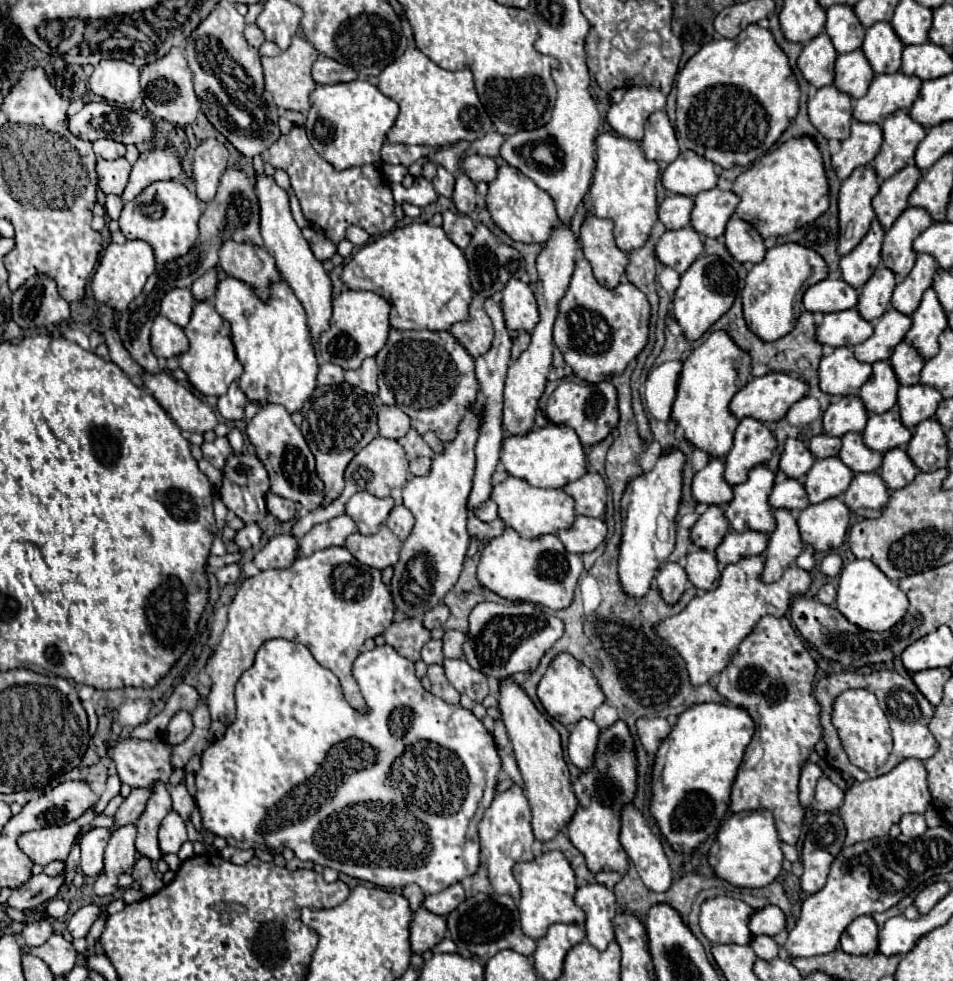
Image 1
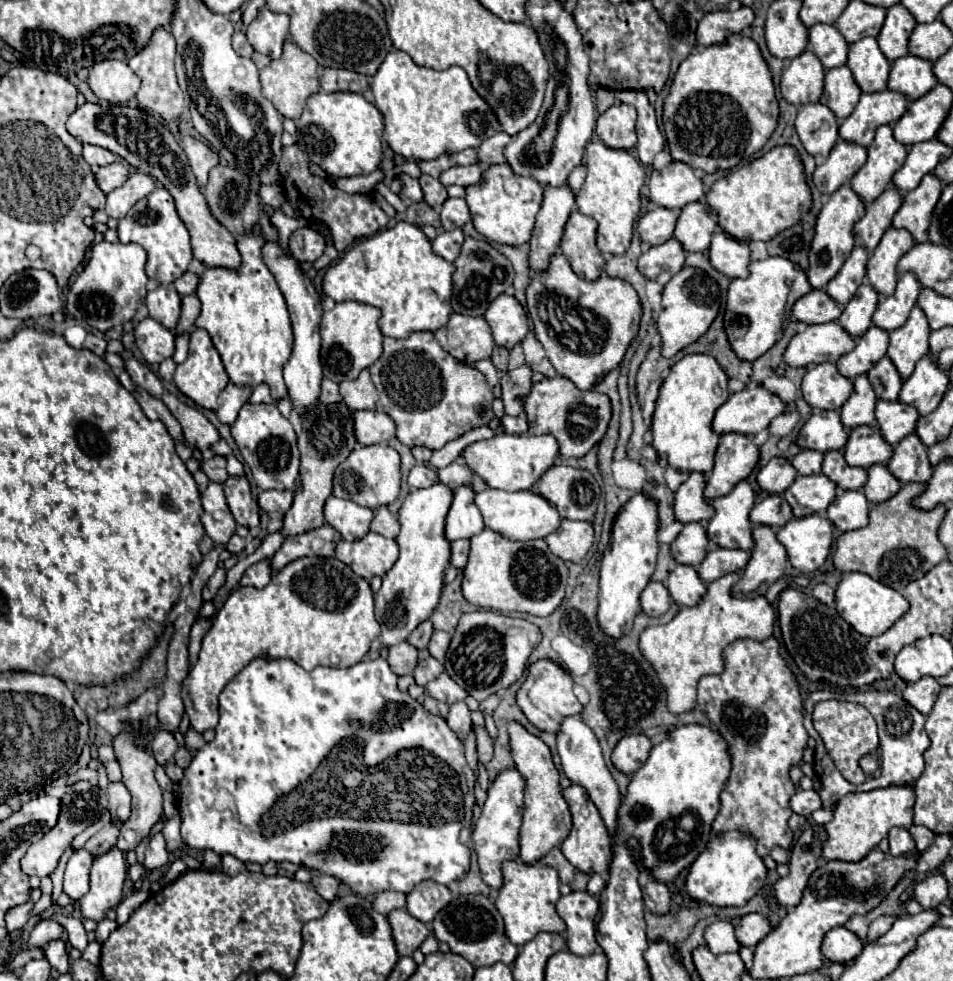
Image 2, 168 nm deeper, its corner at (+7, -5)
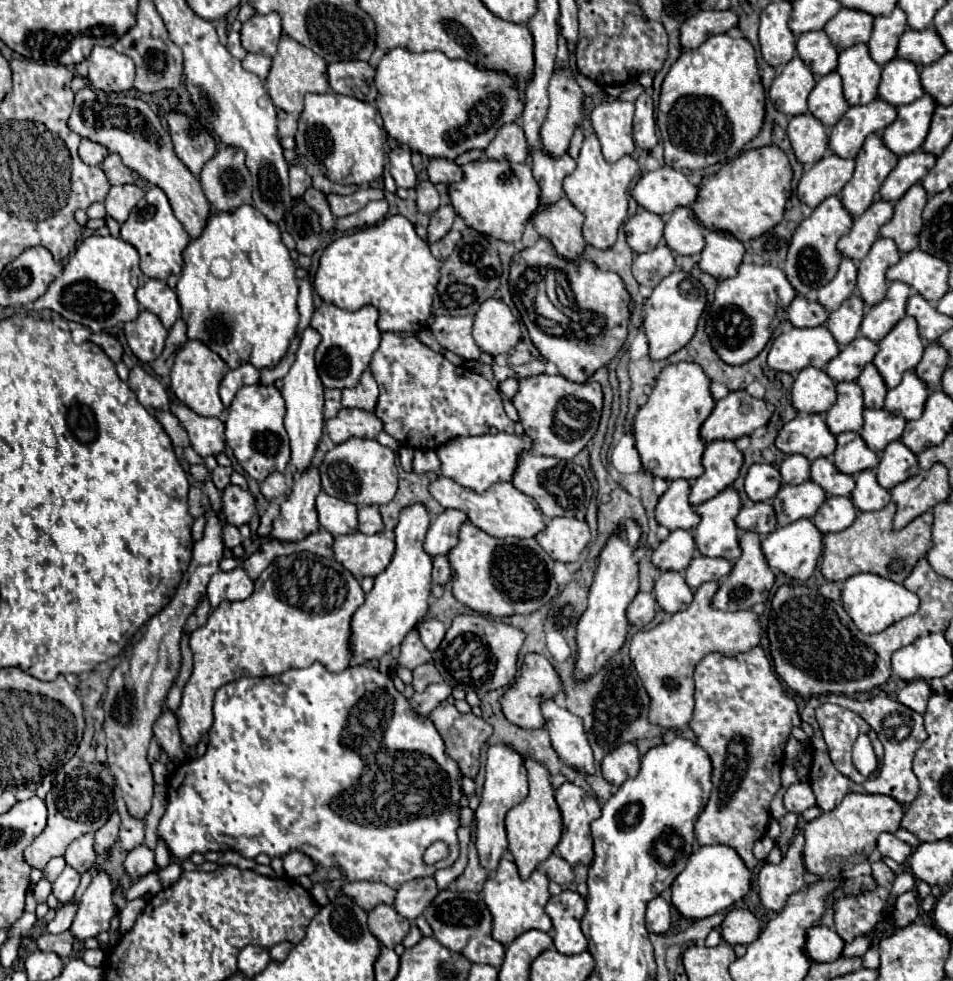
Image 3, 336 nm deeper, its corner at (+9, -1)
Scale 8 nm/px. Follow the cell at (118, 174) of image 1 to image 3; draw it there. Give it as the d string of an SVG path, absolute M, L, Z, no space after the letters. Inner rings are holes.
M109 154L109 156L103 160L101 170L105 172L107 180L109 180L113 186L117 186L117 184L131 184L131 182L135 182L133 172L131 172L123 162L121 162L121 158L119 158L117 154Z

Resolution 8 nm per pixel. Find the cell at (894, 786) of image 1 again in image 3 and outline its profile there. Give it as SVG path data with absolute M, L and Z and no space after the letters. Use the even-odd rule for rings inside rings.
M847 794L831 812L823 812L819 818L807 822L803 862L805 868L815 876L839 876L845 870L851 870L855 864L867 860L877 848L877 836L881 832L897 832L905 804L897 804L891 796L881 794Z

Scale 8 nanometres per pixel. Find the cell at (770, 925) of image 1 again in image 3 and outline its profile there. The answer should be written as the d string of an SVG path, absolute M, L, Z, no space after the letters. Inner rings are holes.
M731 910L721 924L723 940L731 946L735 944L751 944L761 932L759 920L749 910Z

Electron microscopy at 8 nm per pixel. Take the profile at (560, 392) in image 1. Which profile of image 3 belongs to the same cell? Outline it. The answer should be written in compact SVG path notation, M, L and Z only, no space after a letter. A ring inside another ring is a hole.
M539 374L519 382L519 392L515 394L513 404L519 412L525 434L533 438L533 454L571 460L589 444L597 432L603 408L603 392L597 382L575 384L563 376Z

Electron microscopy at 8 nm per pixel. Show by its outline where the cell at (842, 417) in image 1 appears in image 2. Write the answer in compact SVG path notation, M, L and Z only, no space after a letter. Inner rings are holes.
M819 410L819 412L813 412L811 418L801 426L795 442L799 448L817 450L825 454L831 450L845 448L847 430L839 420L839 412Z

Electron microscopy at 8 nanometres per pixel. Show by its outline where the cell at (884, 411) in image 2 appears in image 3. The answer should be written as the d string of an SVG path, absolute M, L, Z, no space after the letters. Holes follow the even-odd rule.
M865 410L863 412L865 424L861 428L861 436L867 442L867 446L875 452L883 452L887 444L901 438L907 420L903 416L891 414L887 410Z

